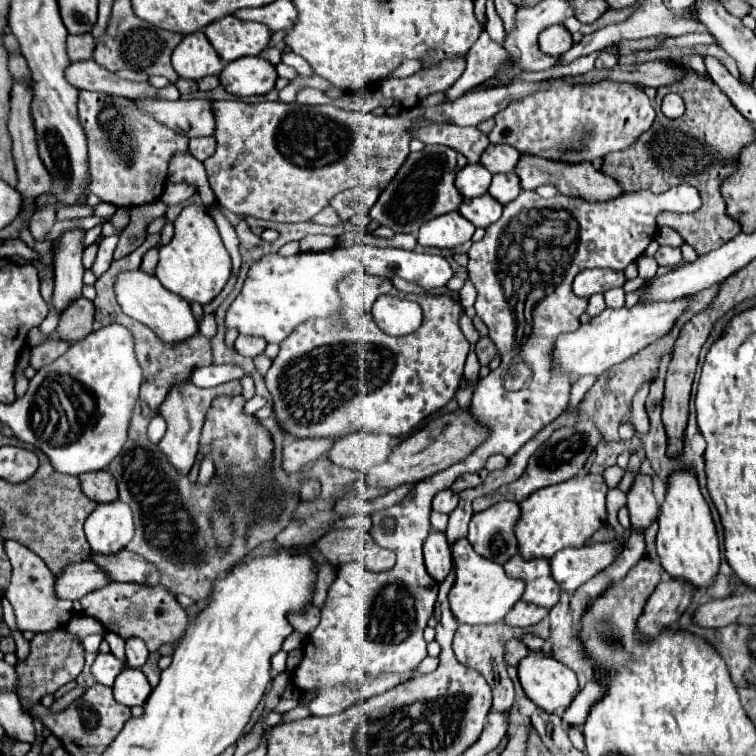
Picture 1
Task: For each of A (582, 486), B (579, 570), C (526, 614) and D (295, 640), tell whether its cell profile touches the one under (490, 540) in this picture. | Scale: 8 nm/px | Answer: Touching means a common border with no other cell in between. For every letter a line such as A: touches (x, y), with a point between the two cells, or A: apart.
A: touches (513, 530)
B: apart
C: apart
D: apart

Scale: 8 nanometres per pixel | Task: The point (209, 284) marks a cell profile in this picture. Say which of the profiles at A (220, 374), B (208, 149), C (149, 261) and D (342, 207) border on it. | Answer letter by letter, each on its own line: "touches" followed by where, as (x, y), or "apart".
A: apart
B: apart
C: touches (157, 260)
D: apart

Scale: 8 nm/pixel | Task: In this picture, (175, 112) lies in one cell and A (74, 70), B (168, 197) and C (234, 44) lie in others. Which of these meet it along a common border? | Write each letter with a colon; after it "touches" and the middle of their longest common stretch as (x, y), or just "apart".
A: touches (144, 97)
B: apart
C: apart

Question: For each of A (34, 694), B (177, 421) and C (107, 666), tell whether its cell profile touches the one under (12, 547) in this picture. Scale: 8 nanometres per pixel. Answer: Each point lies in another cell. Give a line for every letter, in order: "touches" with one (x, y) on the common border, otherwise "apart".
A: touches (50, 630)
B: apart
C: apart

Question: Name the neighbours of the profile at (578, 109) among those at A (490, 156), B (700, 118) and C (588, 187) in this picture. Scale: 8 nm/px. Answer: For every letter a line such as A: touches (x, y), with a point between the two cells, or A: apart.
A: touches (508, 144)
B: touches (635, 140)
C: touches (554, 159)

